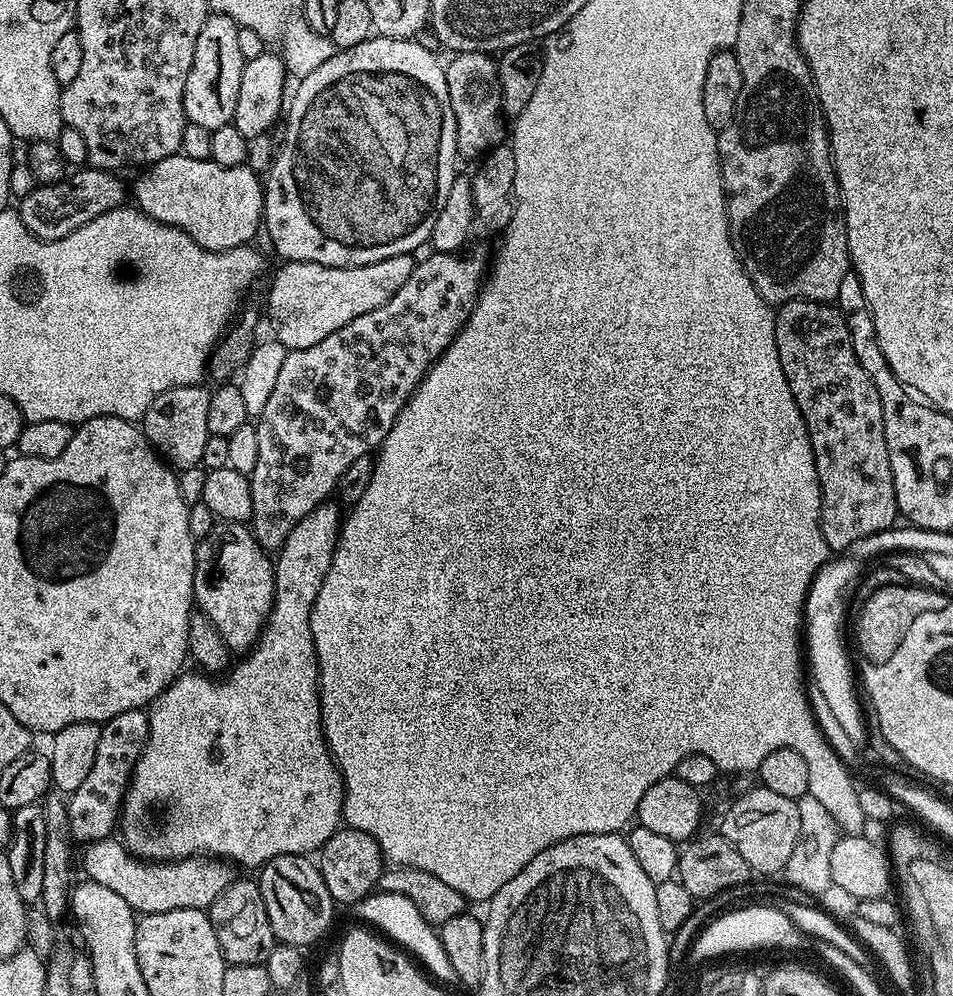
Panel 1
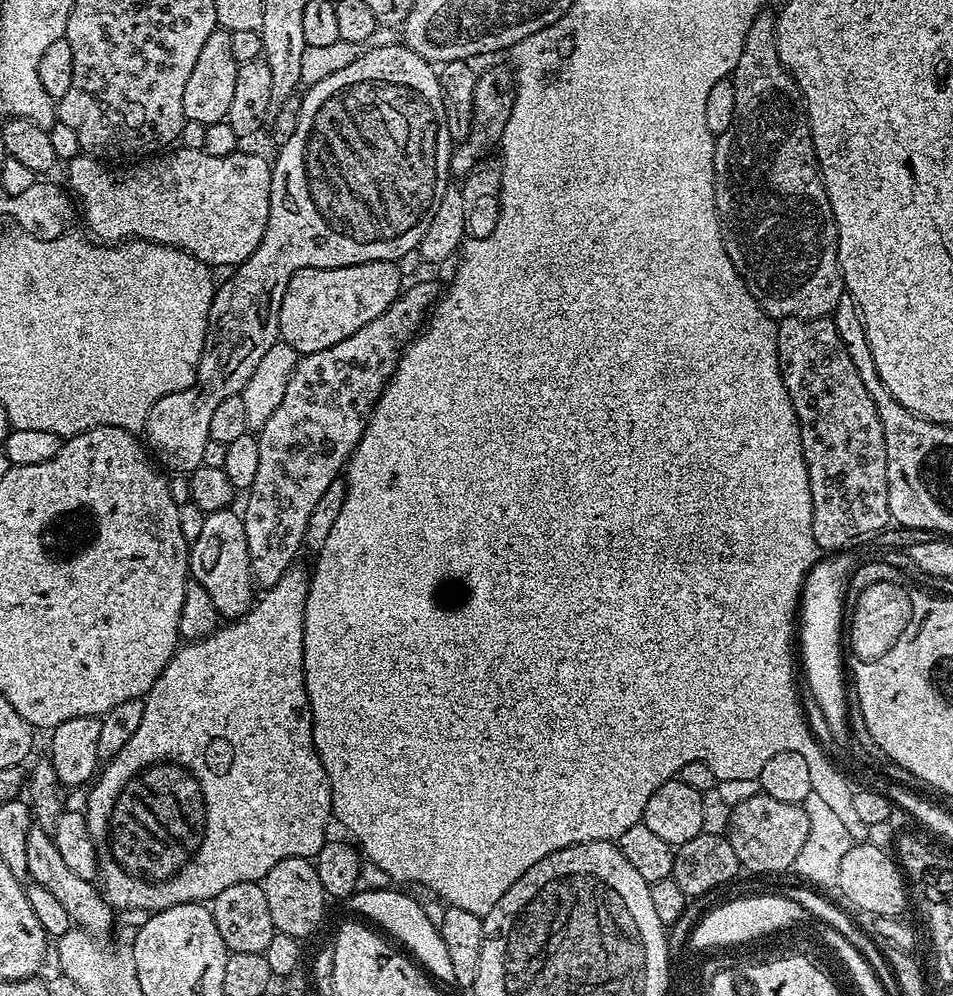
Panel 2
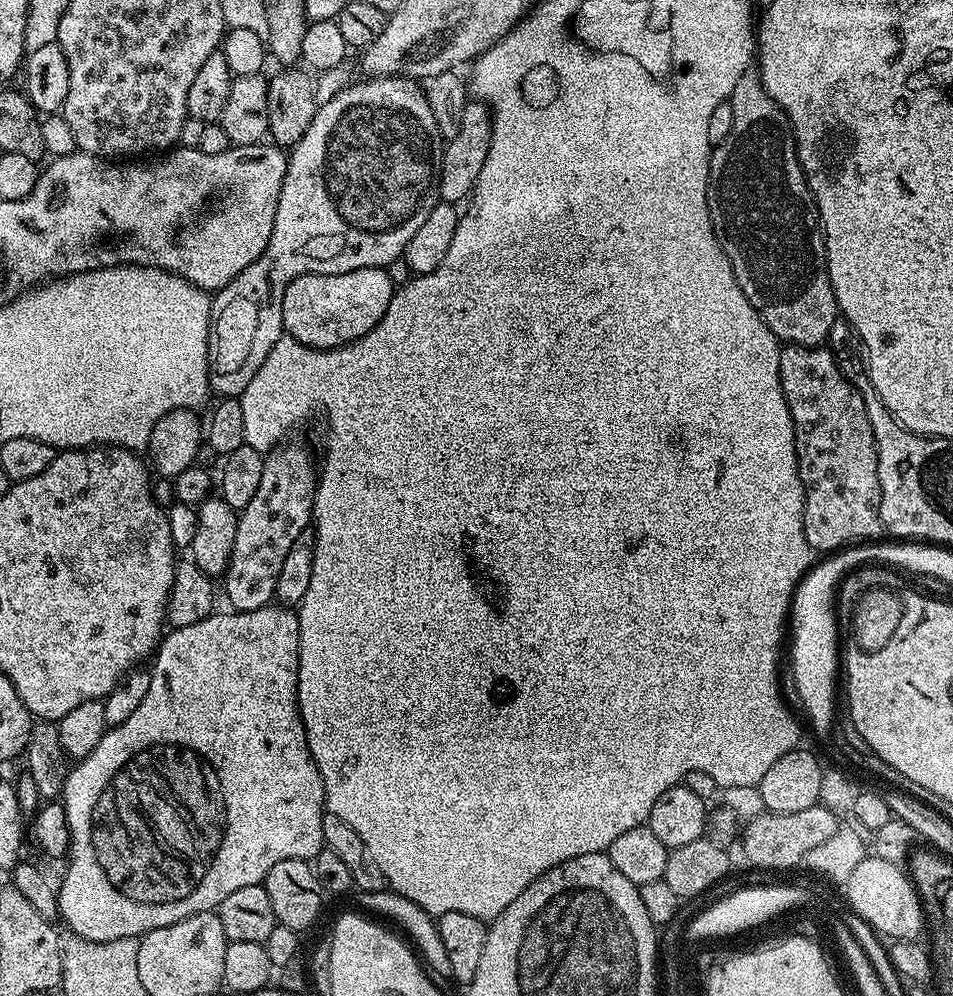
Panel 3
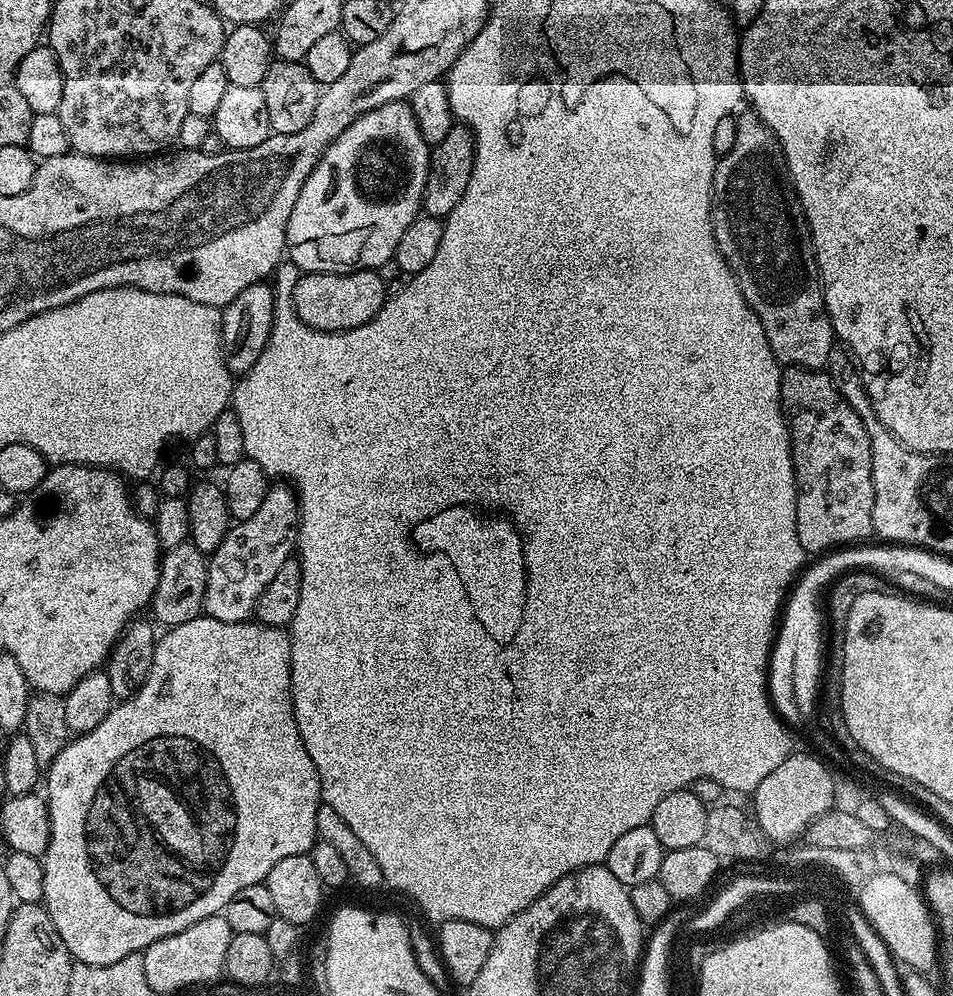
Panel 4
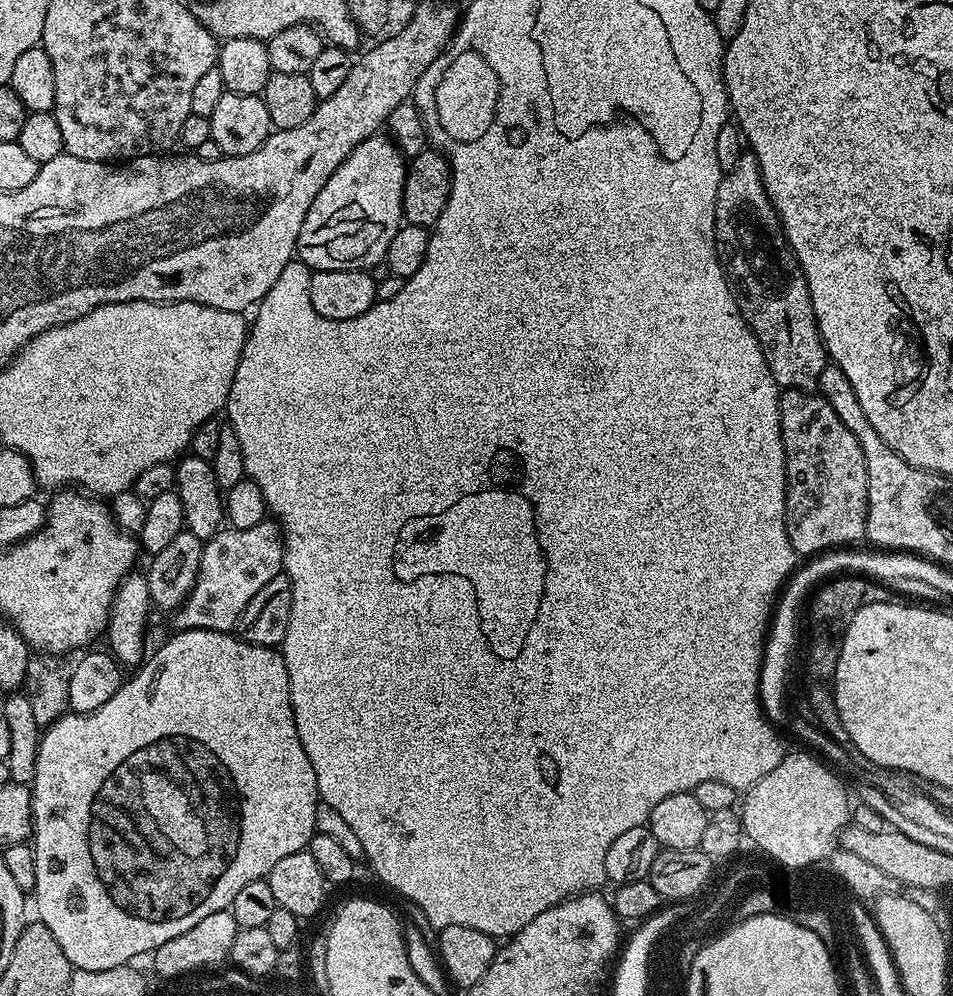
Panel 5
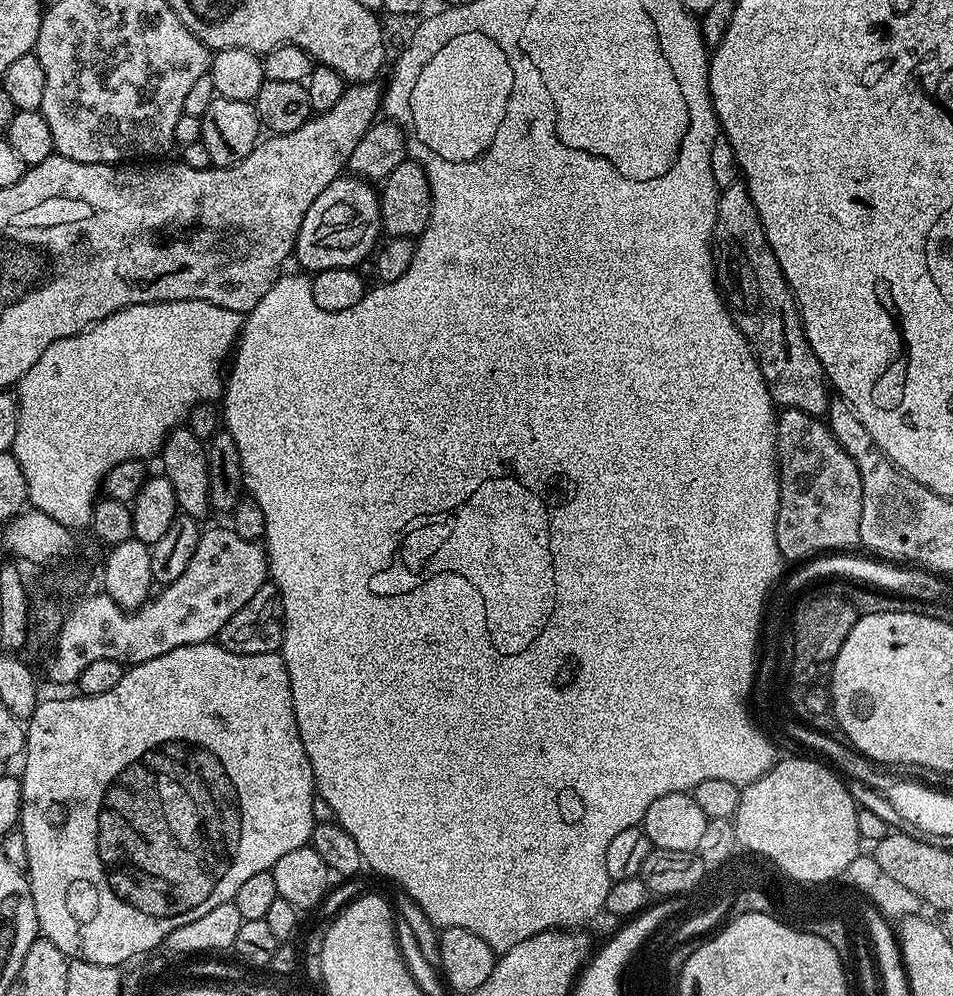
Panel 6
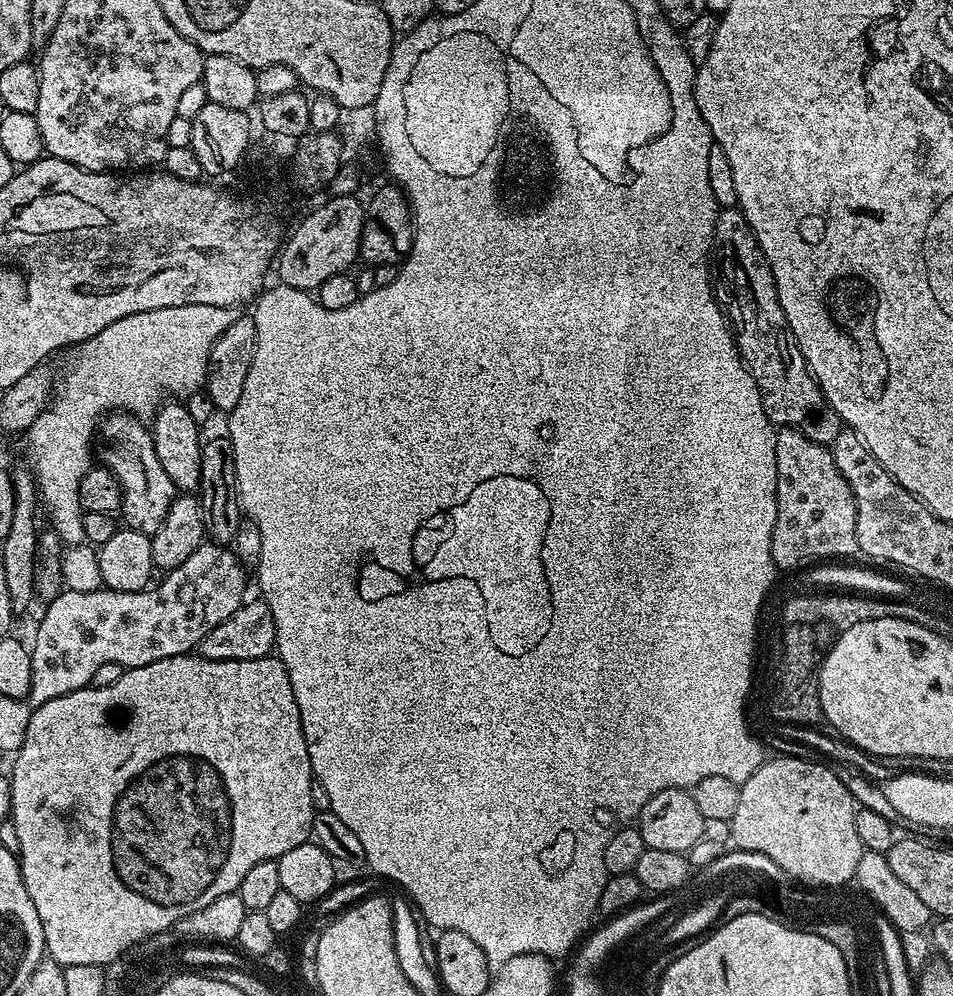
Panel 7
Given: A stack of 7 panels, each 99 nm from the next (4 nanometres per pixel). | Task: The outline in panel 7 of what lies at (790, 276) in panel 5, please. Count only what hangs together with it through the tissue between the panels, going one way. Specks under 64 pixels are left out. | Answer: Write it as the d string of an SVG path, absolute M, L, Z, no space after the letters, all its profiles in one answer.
M739 207L720 208L716 213L710 249L710 279L716 303L720 305L732 329L732 335L736 338L740 359L758 386L768 421L780 428L797 428L802 434L806 434L806 438L810 438L810 442L830 446L834 438L838 438L842 427L840 415L826 402L818 382L812 377L806 358L802 358L802 350L798 350L798 342L778 302L774 274L770 274L770 266L758 246L758 238L754 238L754 230L750 230Z

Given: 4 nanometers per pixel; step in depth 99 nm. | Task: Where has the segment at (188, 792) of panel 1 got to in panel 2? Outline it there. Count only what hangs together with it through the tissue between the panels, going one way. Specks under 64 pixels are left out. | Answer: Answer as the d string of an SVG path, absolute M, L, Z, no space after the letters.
M300 567L288 568L275 586L267 589L264 597L253 603L245 616L217 627L206 638L184 642L177 647L158 682L154 682L147 696L143 697L142 722L138 722L134 738L130 738L130 742L126 742L126 746L122 746L122 750L115 752L111 760L99 769L94 783L87 789L86 815L90 838L96 847L98 876L101 881L104 879L104 898L113 909L137 908L143 914L151 914L179 904L211 902L215 896L222 894L222 890L238 886L238 882L263 881L265 874L286 858L314 858L324 849L329 835L328 820L330 824L333 819L332 791L314 746L312 711L304 685L304 619L310 572Z

